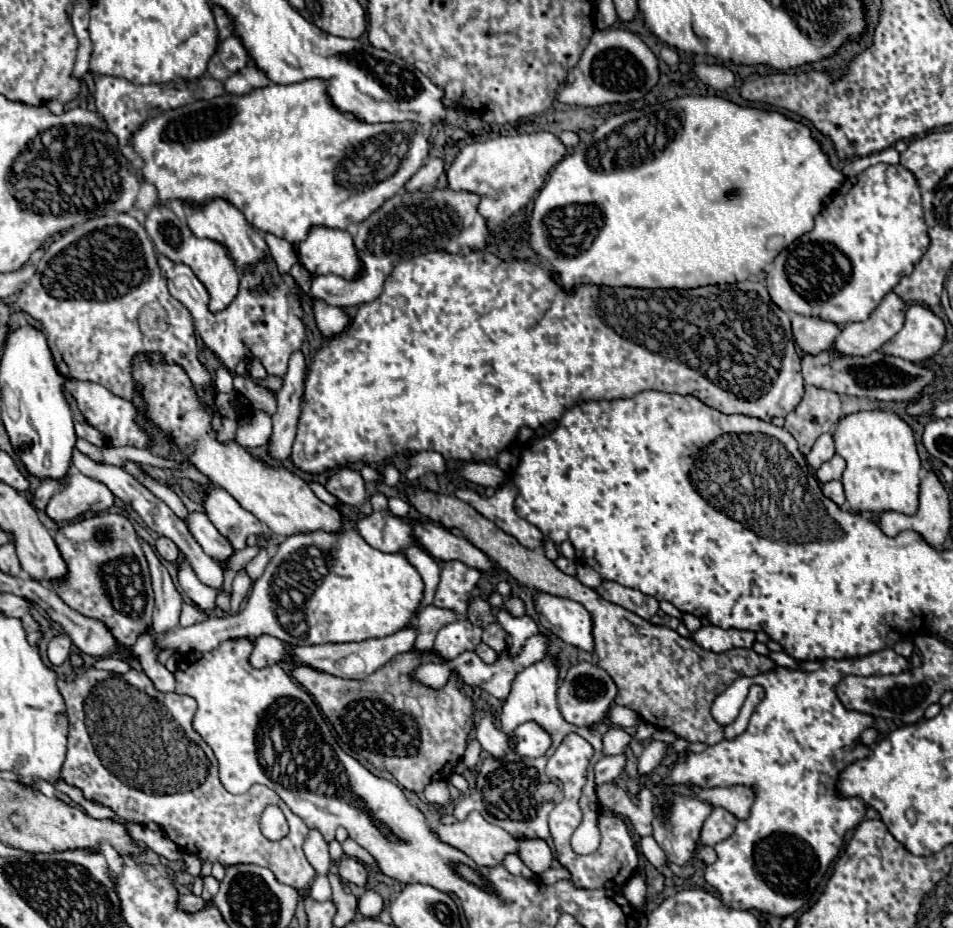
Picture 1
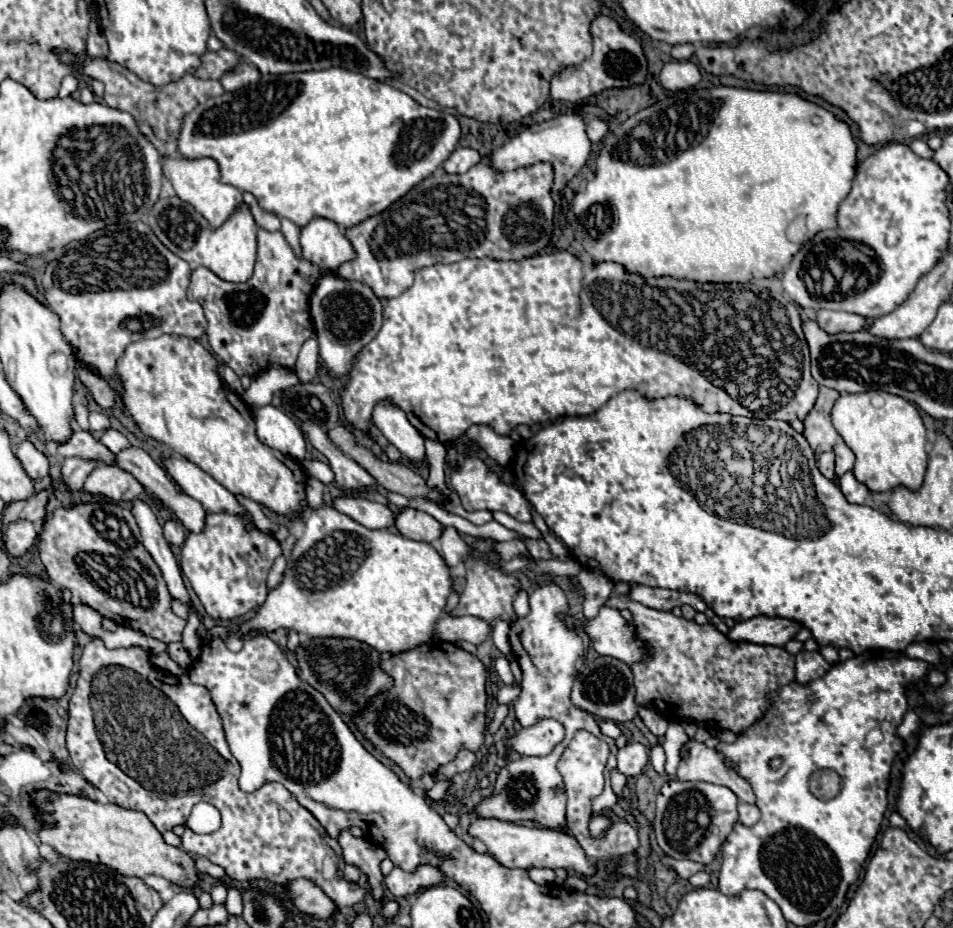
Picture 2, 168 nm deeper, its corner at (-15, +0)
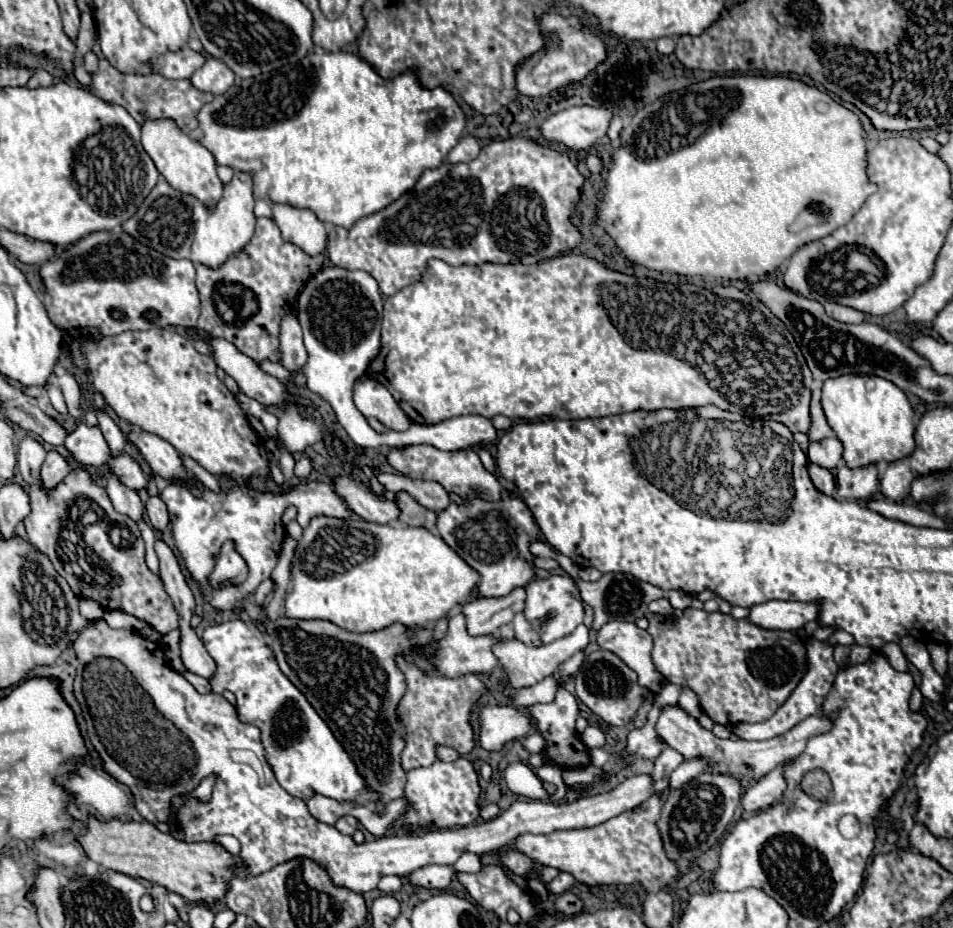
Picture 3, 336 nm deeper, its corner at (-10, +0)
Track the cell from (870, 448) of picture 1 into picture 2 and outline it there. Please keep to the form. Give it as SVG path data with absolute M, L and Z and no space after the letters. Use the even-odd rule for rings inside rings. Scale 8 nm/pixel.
M862 392L862 394L842 394L832 410L832 424L848 448L856 454L854 476L870 492L892 492L892 488L906 486L910 490L918 490L924 484L924 472L928 466L926 454L926 428L914 404L900 396L892 396L888 392Z

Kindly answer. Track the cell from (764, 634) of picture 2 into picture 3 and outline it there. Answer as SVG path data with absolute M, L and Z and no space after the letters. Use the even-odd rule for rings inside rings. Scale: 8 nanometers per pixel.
M769 600L751 608L749 620L769 630L797 630L803 624L819 618L819 602L785 602Z

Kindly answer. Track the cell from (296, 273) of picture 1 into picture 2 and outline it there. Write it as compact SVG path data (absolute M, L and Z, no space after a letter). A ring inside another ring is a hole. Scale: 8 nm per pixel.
M282 220L282 232L284 232L284 238L288 240L288 244L292 244L292 250L296 252L296 256L302 258L302 246L300 246L300 228L296 224L292 224L290 220Z

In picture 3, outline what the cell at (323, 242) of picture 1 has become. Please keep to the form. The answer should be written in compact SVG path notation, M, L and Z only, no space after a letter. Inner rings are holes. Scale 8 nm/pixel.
M271 204L273 220L277 222L283 240L299 246L315 256L325 250L327 230L323 222L307 208L293 208L289 204Z

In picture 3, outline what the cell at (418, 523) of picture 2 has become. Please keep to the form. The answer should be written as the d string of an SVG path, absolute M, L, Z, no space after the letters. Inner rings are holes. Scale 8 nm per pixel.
M335 476L331 478L331 486L335 488L335 494L343 498L347 508L351 508L353 514L361 516L367 522L389 524L395 522L399 516L399 508L391 500L377 496L371 488L353 478Z

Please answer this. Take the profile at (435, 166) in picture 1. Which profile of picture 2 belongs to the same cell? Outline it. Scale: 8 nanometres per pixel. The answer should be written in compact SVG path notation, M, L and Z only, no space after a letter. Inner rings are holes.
M456 148L450 158L444 162L444 172L446 174L464 174L468 172L472 166L476 166L480 162L480 154L472 148Z

